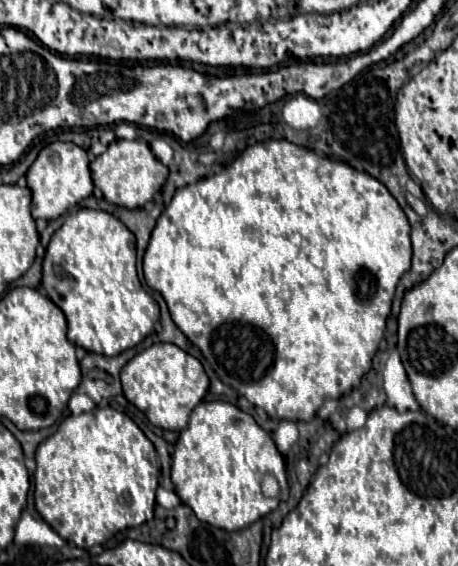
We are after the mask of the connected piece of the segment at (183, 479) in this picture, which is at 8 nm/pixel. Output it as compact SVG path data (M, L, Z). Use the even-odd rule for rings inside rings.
M223 400L201 402L193 410L189 426L174 445L171 480L181 502L191 506L201 522L223 530L241 530L253 524L289 496L285 460L271 434L265 432L251 414ZM265 474L273 474L279 480L281 494L277 498L263 496L261 478Z

